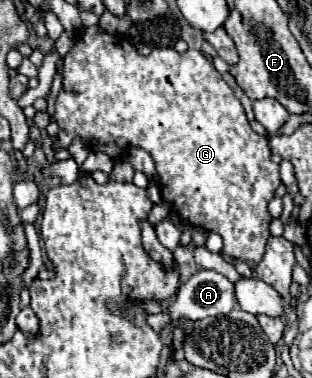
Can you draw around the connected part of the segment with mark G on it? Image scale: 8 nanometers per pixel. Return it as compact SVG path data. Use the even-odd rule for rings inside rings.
M90 26L86 28L78 40L74 42L72 50L66 54L64 58L64 72L62 72L64 80L62 80L62 90L56 98L56 112L54 118L60 126L60 134L58 138L54 138L56 148L58 146L68 146L76 136L84 138L92 150L100 150L104 154L108 154L114 160L120 160L126 156L126 148L128 146L142 146L144 150L150 152L154 164L156 164L156 172L160 176L160 186L162 186L162 196L166 198L166 202L176 204L176 214L180 216L182 222L186 222L188 226L196 226L196 228L204 228L208 232L216 232L222 236L224 246L222 246L222 254L232 256L232 258L240 258L240 260L252 260L252 262L260 262L264 256L264 246L266 240L270 236L270 214L268 214L268 202L274 198L276 188L280 186L280 176L278 176L278 166L270 160L270 146L268 140L260 134L256 134L244 114L244 108L240 104L240 100L234 96L232 88L224 82L224 78L220 76L220 72L216 72L216 68L212 66L212 60L208 60L202 52L198 50L188 50L184 54L178 54L174 48L154 48L148 56L140 56L136 52L136 48L124 38L124 36L112 36L106 32L100 32L98 26Z

